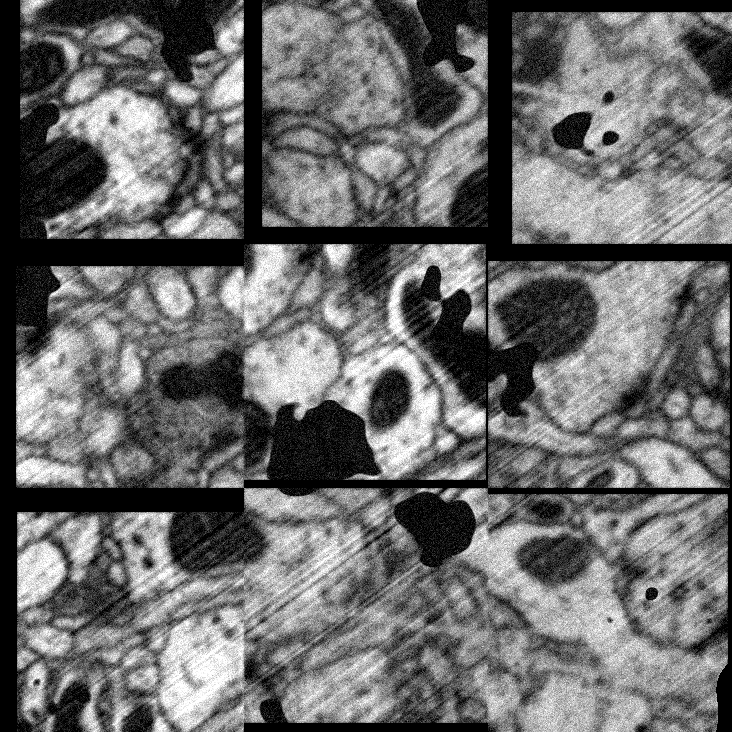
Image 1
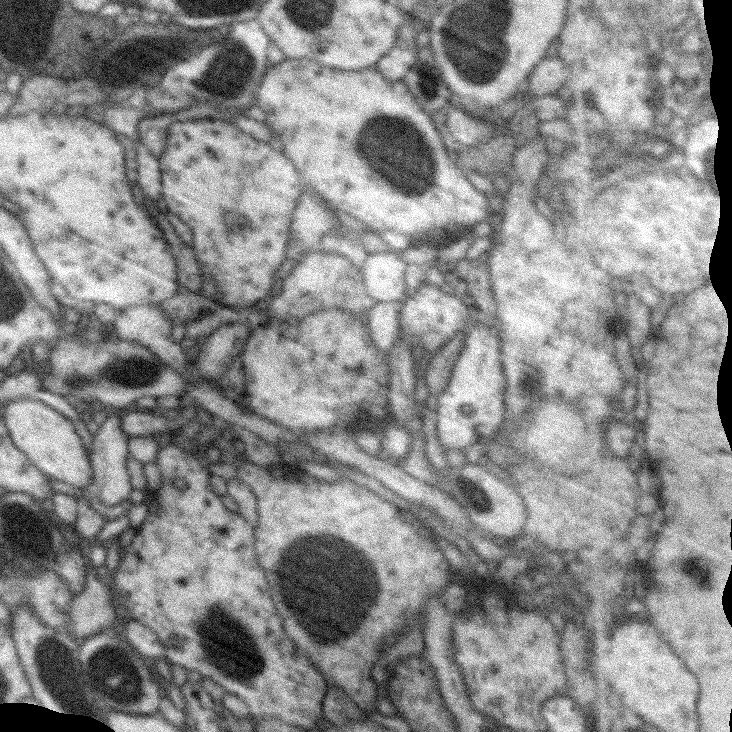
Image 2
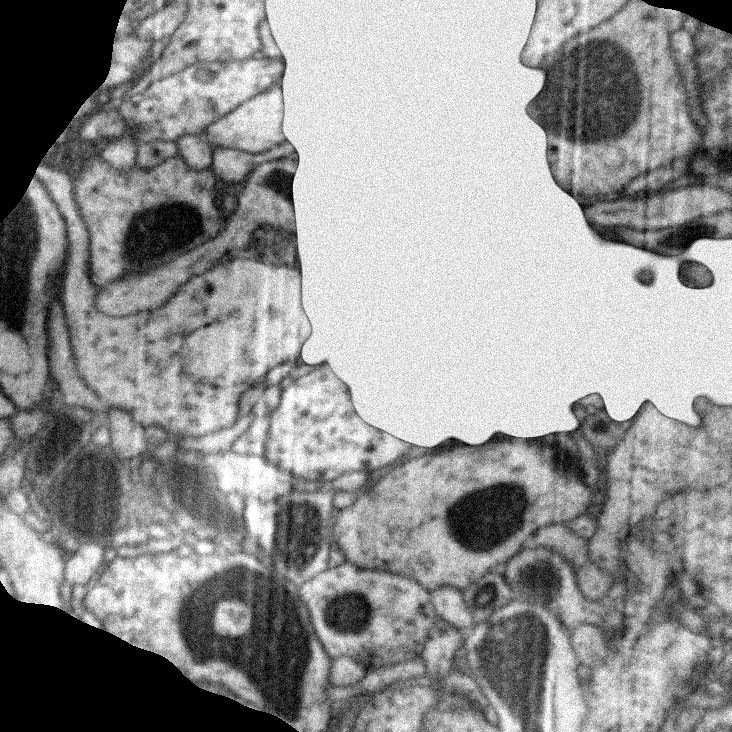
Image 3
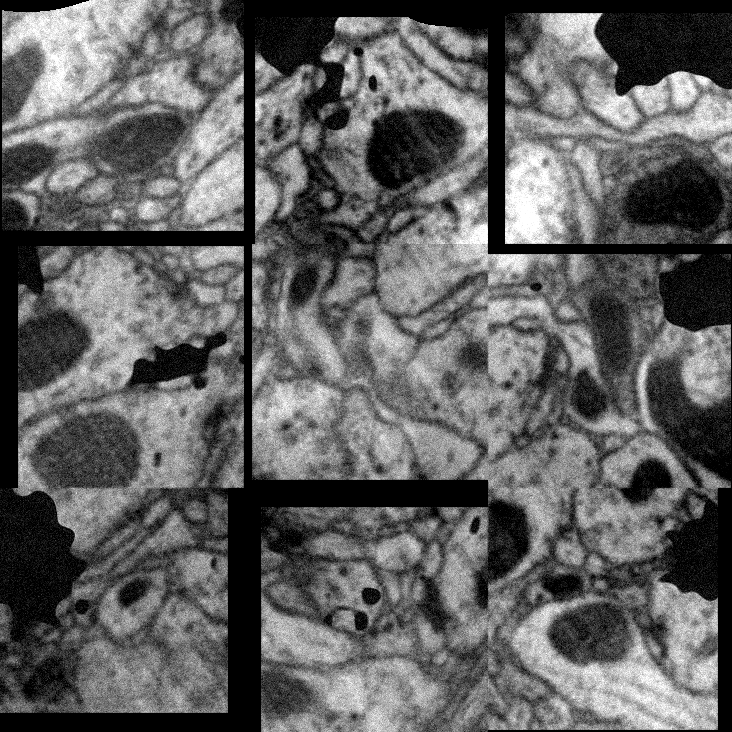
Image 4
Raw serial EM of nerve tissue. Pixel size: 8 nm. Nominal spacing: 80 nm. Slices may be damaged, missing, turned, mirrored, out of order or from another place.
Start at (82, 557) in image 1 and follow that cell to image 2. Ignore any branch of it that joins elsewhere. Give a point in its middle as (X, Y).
(25, 384)

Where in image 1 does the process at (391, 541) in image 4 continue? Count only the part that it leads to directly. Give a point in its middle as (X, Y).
(383, 162)

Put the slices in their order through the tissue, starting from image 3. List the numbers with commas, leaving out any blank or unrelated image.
3, 2, 4, 1

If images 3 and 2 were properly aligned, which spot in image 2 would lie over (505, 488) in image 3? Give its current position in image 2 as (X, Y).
(405, 189)

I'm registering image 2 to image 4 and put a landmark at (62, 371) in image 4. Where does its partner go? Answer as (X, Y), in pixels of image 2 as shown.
(243, 619)

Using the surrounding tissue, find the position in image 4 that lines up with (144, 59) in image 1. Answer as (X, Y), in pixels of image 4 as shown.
(99, 201)

